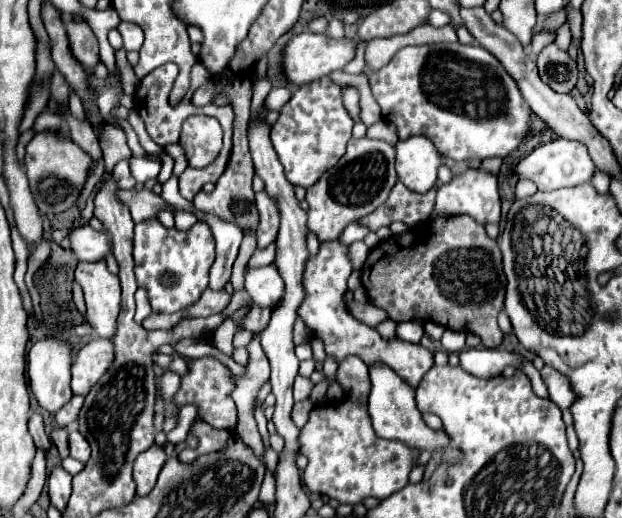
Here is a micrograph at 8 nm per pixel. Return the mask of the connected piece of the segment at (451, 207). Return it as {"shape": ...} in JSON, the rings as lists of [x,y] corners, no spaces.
{"shape":[[[468,169],[462,175],[456,175],[450,183],[440,185],[436,207],[432,215],[454,215],[454,213],[466,213],[476,223],[488,225],[500,221],[500,193],[498,193],[498,177],[482,171],[482,169]]]}

